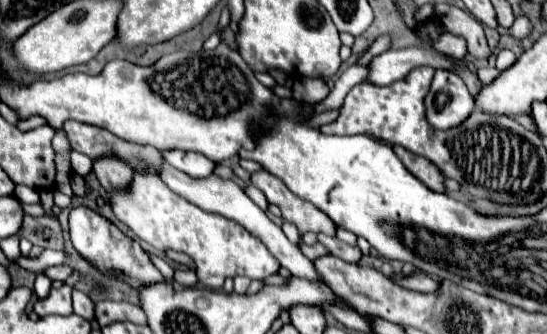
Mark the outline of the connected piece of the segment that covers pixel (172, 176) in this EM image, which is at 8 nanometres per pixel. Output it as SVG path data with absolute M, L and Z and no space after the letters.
M164 165L162 173L160 173L160 179L162 179L172 191L176 191L180 197L188 199L190 203L198 205L200 209L212 211L212 213L220 213L220 215L224 215L224 217L228 217L228 219L240 223L242 227L246 227L252 235L256 235L256 237L266 245L266 249L268 249L268 251L280 261L280 265L286 267L292 275L302 275L302 279L318 279L318 271L314 271L314 263L312 263L308 257L304 257L304 255L300 253L298 245L292 245L292 243L286 239L286 235L282 233L282 229L280 229L278 225L274 225L274 223L266 217L266 213L264 213L232 179L222 179L222 177L218 177L218 175L210 175L210 177L204 177L204 179L194 179L194 177L186 175L186 173L182 173L182 171L170 167L170 165Z

